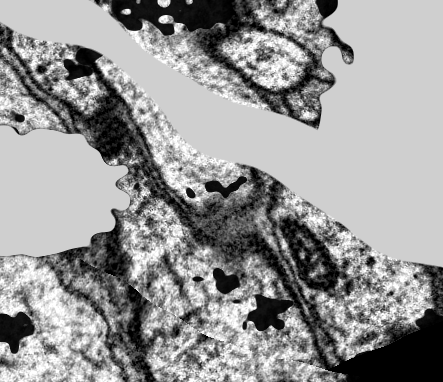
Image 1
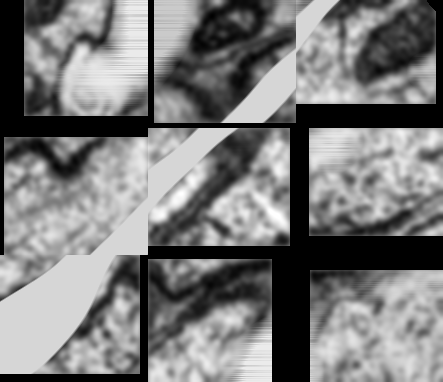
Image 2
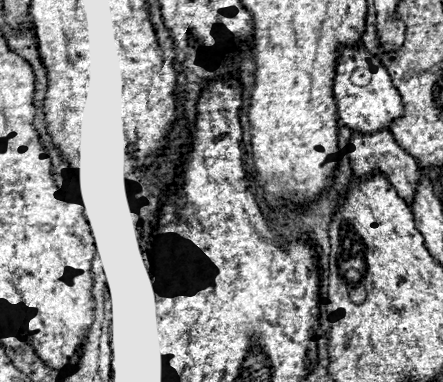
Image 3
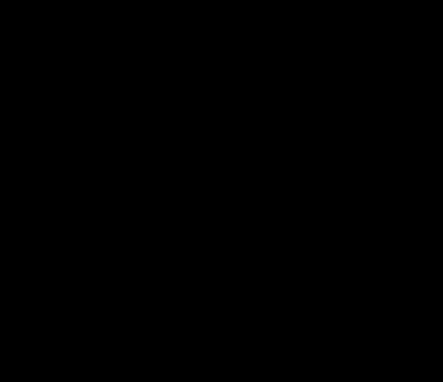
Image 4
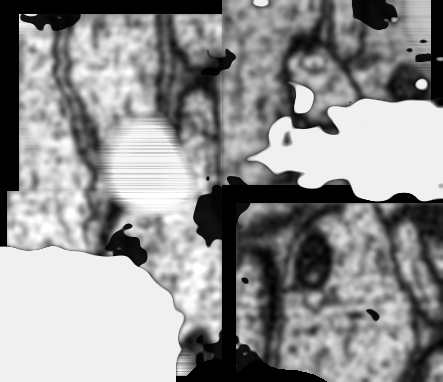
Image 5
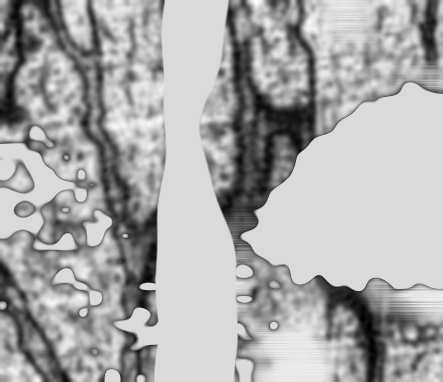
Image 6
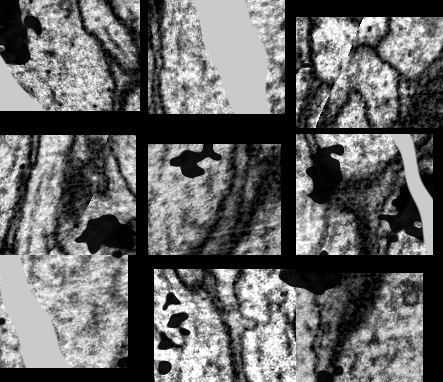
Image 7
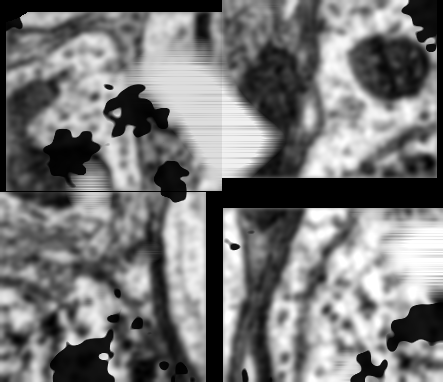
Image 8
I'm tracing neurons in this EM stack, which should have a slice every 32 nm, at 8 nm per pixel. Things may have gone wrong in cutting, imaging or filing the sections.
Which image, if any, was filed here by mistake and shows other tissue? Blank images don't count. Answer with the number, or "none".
8

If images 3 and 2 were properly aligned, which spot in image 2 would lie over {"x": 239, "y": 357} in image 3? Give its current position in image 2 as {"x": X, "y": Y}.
{"x": 391, "y": 73}

